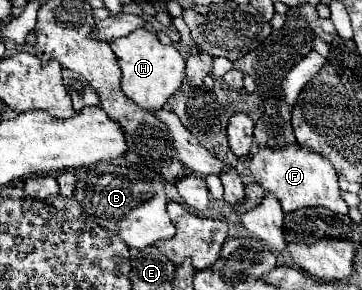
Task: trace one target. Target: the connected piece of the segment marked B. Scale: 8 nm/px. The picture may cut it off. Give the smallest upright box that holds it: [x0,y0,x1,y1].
[75,163,175,249]

